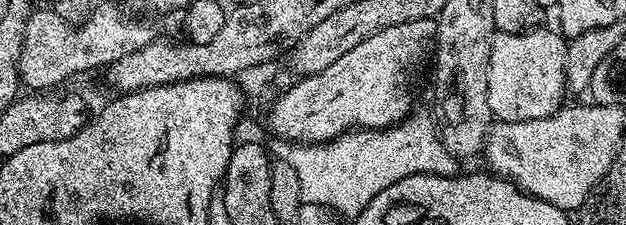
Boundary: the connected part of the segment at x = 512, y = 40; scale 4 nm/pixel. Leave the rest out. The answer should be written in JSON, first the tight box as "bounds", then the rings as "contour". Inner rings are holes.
{"bounds":[488,27,567,121],"contour":[[[539,27],[527,33],[495,32],[491,43],[491,59],[488,63],[488,104],[498,121],[527,121],[544,119],[563,108],[562,96],[567,96],[566,88],[566,46],[567,38],[553,28]]]}

